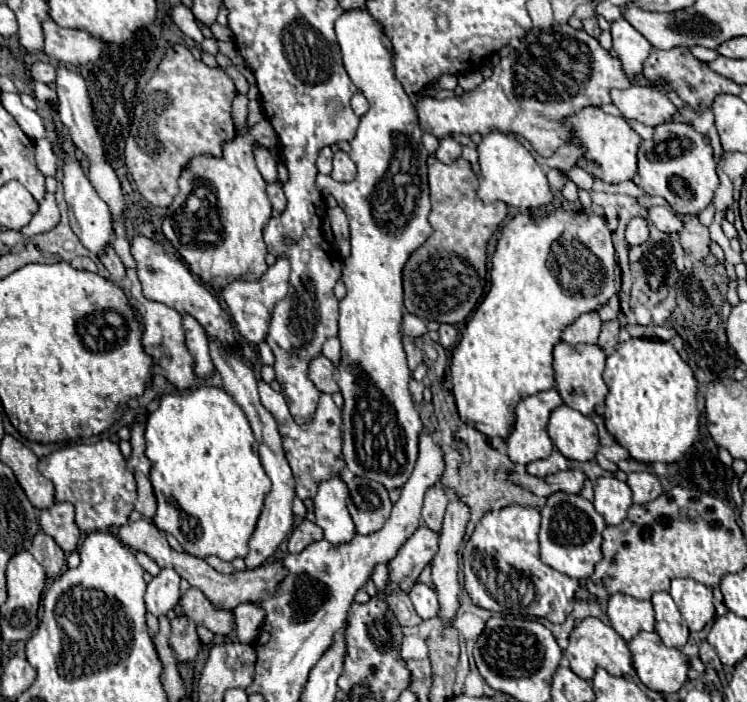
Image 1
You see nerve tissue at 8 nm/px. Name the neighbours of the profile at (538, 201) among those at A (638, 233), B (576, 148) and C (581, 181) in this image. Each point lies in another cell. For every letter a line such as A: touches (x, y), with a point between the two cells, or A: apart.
A: apart
B: touches (536, 160)
C: apart

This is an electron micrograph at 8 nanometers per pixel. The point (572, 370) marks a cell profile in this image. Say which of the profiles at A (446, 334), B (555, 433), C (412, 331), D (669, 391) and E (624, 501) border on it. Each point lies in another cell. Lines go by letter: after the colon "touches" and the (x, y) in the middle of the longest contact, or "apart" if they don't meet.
A: apart
B: touches (576, 409)
C: apart
D: touches (604, 381)
E: apart

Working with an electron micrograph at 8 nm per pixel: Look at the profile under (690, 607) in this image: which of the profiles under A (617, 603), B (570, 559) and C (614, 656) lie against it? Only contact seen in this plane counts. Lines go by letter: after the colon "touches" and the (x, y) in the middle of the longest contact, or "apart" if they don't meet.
A: apart
B: apart
C: apart

